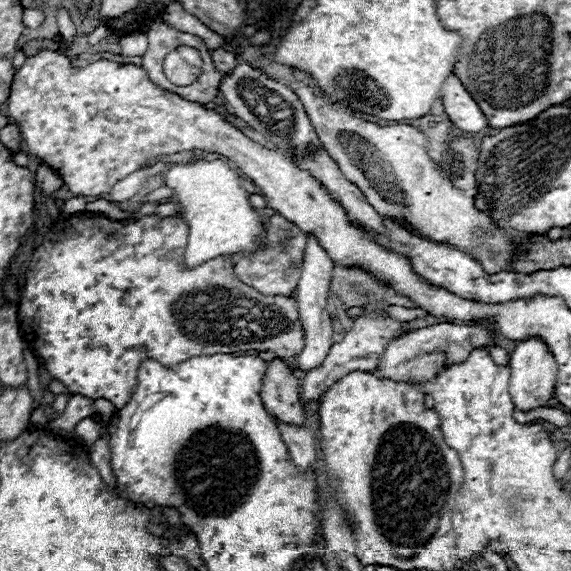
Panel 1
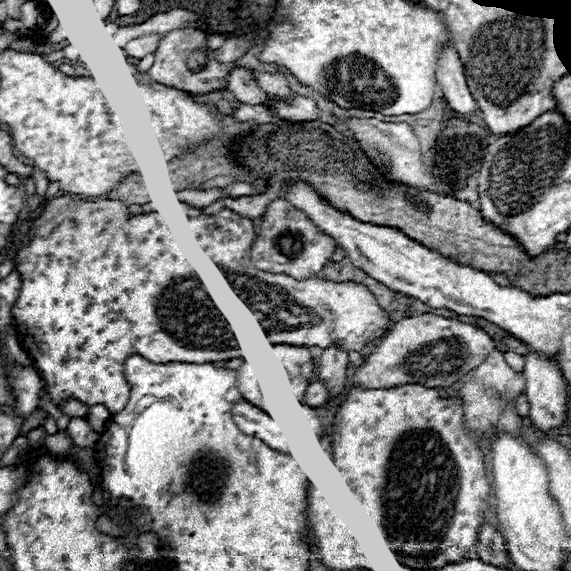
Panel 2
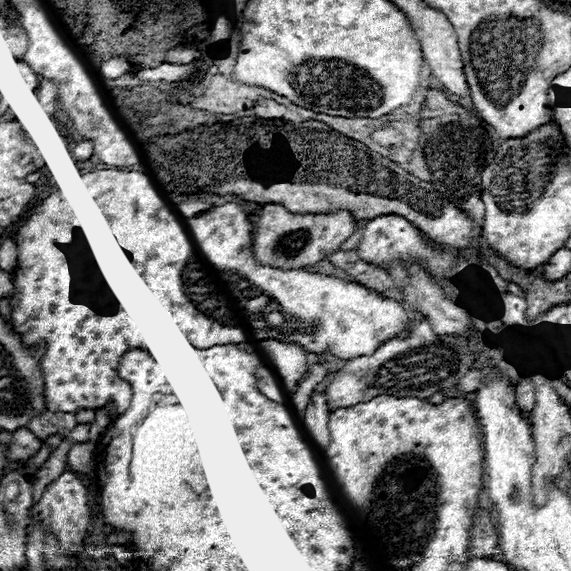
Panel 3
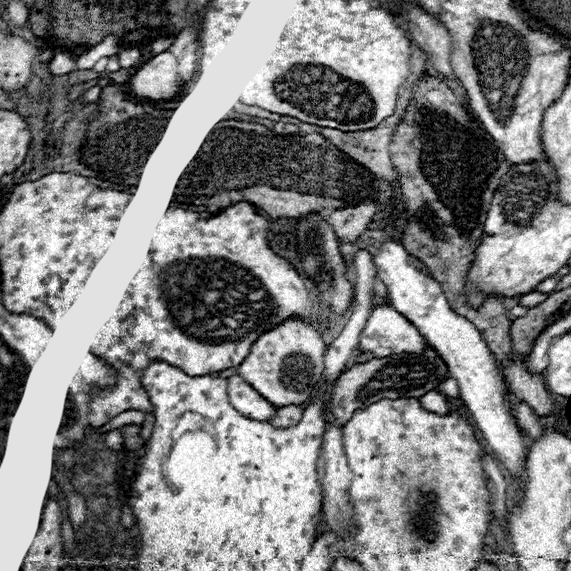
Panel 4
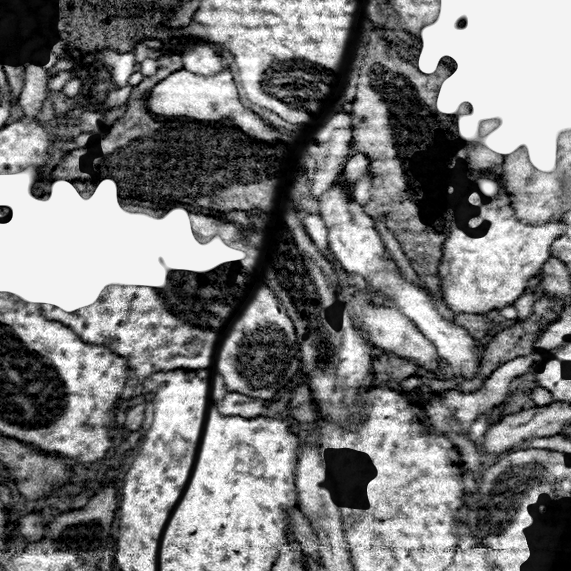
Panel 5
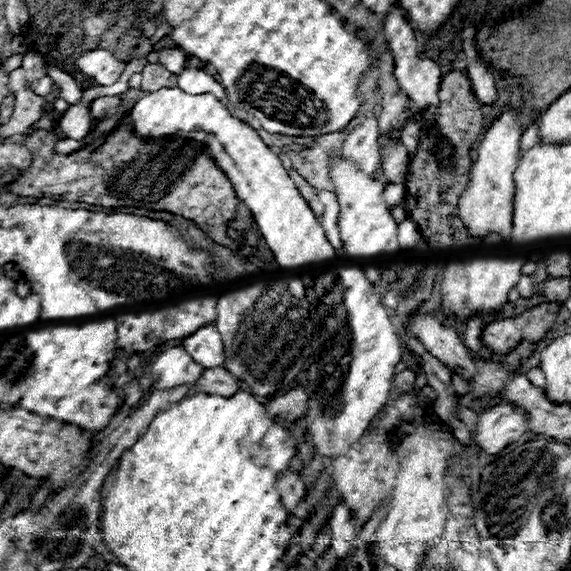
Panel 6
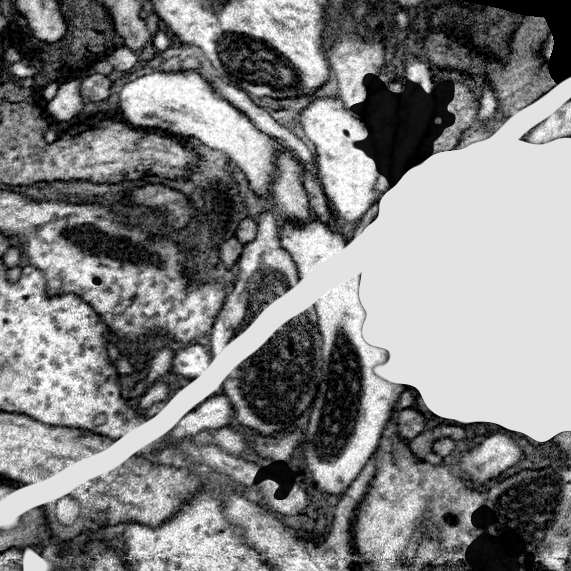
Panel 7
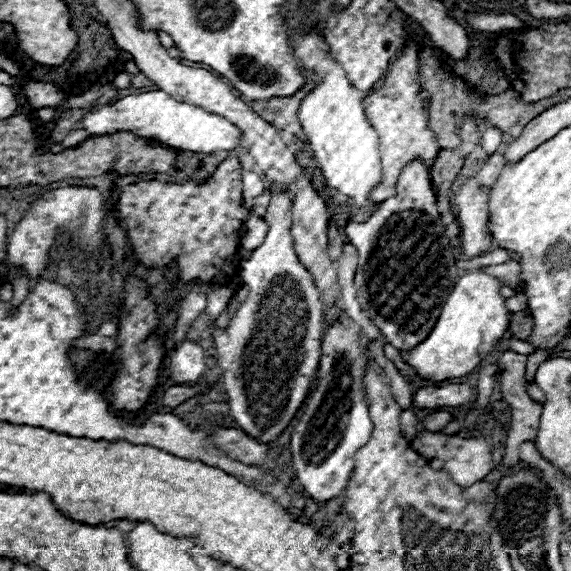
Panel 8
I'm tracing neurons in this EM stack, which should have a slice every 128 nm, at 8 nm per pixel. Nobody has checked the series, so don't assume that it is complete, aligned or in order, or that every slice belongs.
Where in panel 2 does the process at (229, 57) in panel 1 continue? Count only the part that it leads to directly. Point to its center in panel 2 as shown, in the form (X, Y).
(246, 91)

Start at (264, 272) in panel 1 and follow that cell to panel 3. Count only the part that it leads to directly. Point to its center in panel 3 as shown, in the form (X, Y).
(293, 241)

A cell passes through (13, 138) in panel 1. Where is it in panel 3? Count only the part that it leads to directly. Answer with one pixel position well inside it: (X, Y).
(47, 96)

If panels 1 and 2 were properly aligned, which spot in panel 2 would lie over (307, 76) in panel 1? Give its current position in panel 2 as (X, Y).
(322, 68)

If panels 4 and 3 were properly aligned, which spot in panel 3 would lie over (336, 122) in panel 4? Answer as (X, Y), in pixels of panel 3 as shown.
(331, 111)

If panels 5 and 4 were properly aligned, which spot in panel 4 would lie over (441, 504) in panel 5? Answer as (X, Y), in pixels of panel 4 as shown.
(462, 512)

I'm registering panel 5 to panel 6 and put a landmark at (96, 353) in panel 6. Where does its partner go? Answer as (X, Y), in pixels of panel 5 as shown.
(114, 379)

